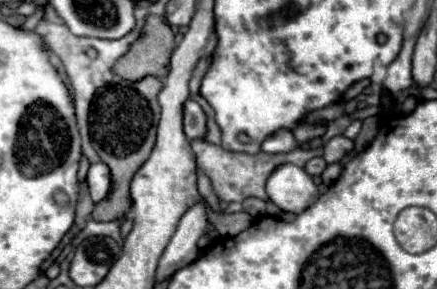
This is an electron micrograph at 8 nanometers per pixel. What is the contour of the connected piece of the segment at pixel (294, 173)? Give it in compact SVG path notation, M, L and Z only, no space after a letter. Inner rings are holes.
M285 163L269 175L267 197L283 211L303 213L313 201L317 201L319 189L305 169Z

